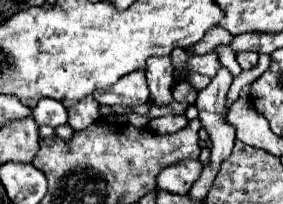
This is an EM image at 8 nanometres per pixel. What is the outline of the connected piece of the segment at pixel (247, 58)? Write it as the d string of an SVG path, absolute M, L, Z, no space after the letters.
M238 53L236 61L240 63L242 69L254 69L258 65L258 55L256 53Z

